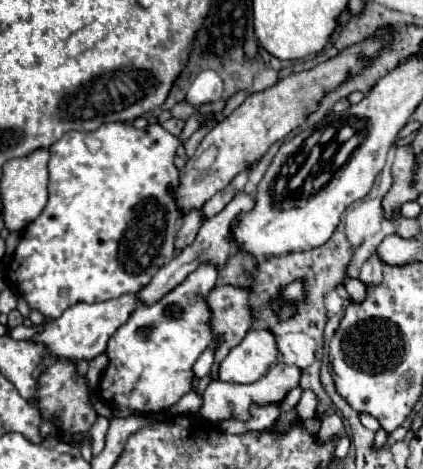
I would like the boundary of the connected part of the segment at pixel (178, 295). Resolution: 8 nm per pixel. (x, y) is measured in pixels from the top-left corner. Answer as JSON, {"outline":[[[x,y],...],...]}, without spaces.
{"outline":[[[202,264],[198,266],[182,284],[178,284],[174,290],[170,290],[166,296],[162,296],[154,304],[144,304],[140,302],[136,310],[132,312],[130,320],[116,330],[114,336],[108,340],[106,354],[110,358],[104,376],[100,380],[100,398],[104,398],[112,414],[116,418],[128,418],[128,416],[144,416],[144,414],[158,414],[170,410],[184,394],[190,392],[192,388],[192,378],[194,378],[194,362],[198,356],[208,348],[212,342],[212,310],[206,304],[206,298],[210,290],[216,286],[216,274],[218,270],[212,264]]]}

